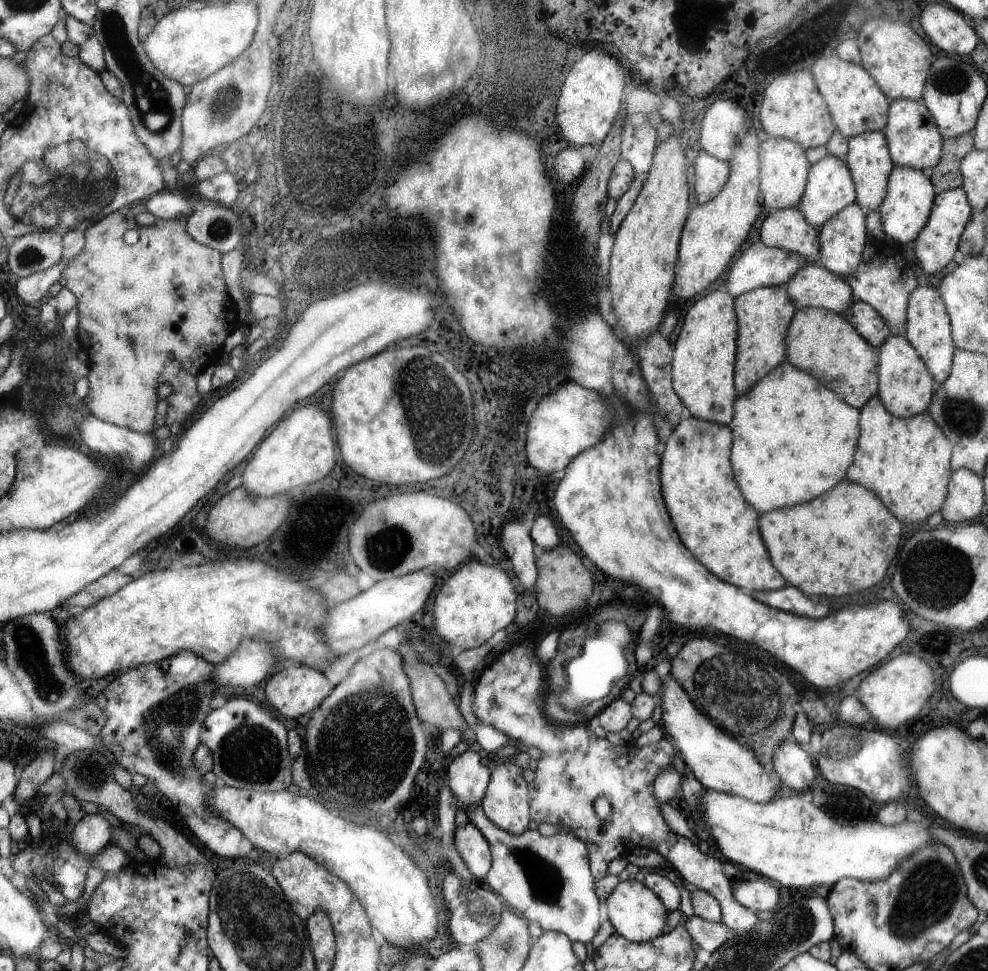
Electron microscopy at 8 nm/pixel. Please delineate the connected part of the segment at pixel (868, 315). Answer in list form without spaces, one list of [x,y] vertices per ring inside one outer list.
[[[856,297],[843,316],[855,326],[860,336],[865,337],[876,349],[891,335],[891,328],[880,313],[876,312],[871,304]]]

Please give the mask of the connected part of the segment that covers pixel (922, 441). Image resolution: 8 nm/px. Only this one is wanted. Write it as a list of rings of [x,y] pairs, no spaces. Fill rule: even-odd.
[[[876,395],[860,412],[864,412],[859,420],[864,436],[859,436],[860,452],[855,452],[856,462],[848,470],[848,480],[872,488],[904,524],[912,528],[925,526],[927,518],[946,503],[953,473],[950,456],[954,454],[954,445],[928,411],[901,419],[892,416]]]

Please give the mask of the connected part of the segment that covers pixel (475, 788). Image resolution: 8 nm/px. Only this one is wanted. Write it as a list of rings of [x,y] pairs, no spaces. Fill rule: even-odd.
[[[476,747],[469,748],[454,758],[448,766],[446,783],[458,800],[458,809],[466,810],[470,806],[481,804],[488,782],[491,782],[490,766],[482,766]]]

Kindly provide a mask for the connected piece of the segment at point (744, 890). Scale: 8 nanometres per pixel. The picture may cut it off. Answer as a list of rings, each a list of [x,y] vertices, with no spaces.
[[[743,878],[735,880],[733,883],[733,893],[742,906],[756,912],[769,910],[773,912],[774,906],[778,904],[778,887],[766,882],[765,878],[759,880],[745,880]]]

